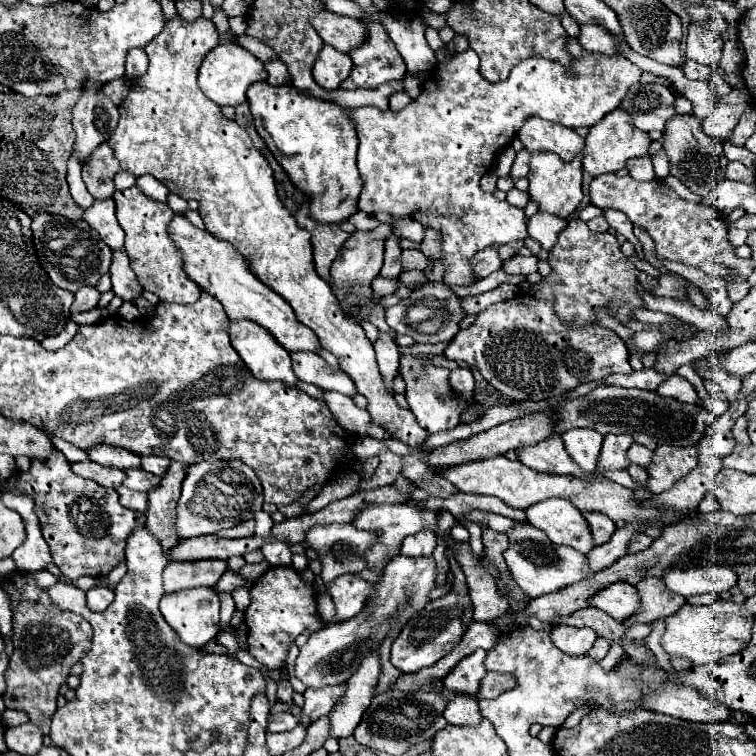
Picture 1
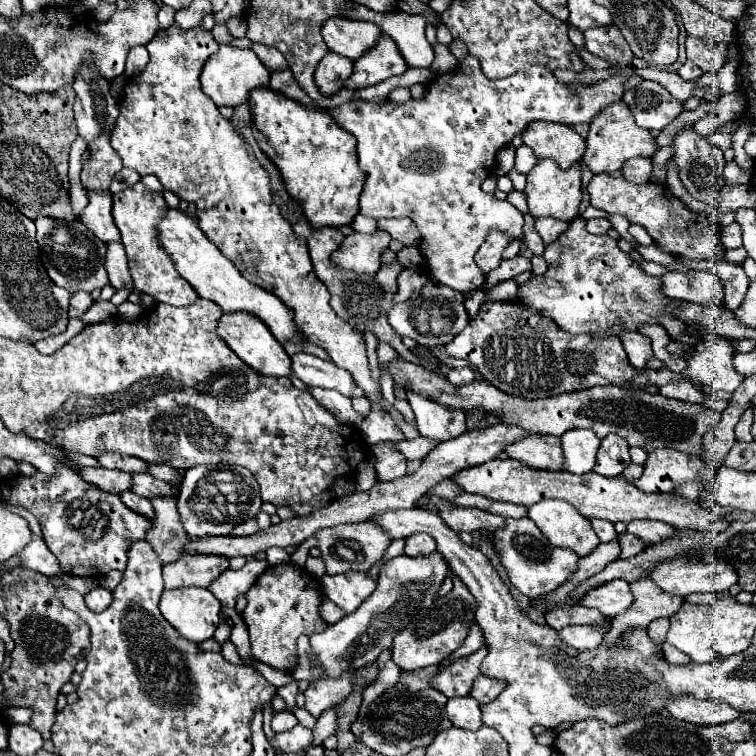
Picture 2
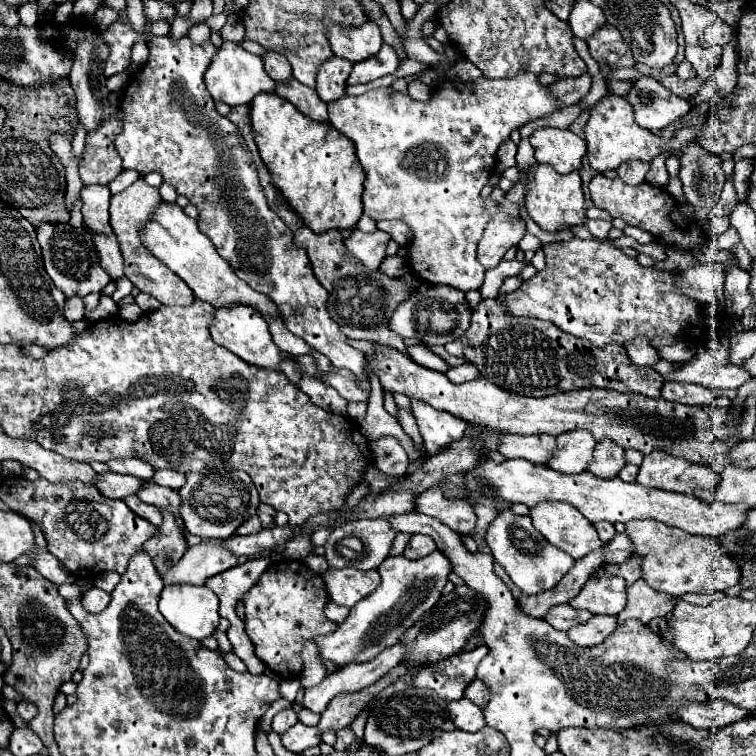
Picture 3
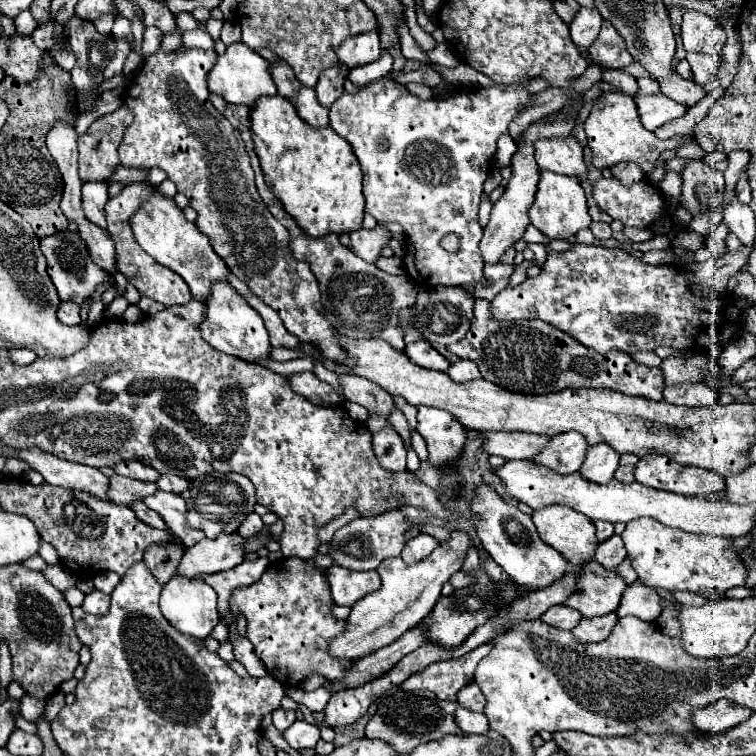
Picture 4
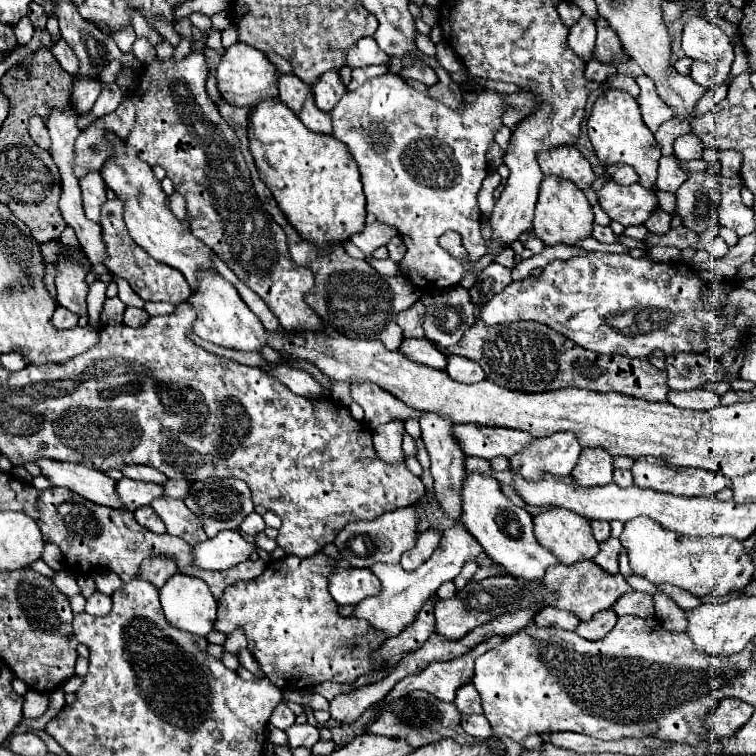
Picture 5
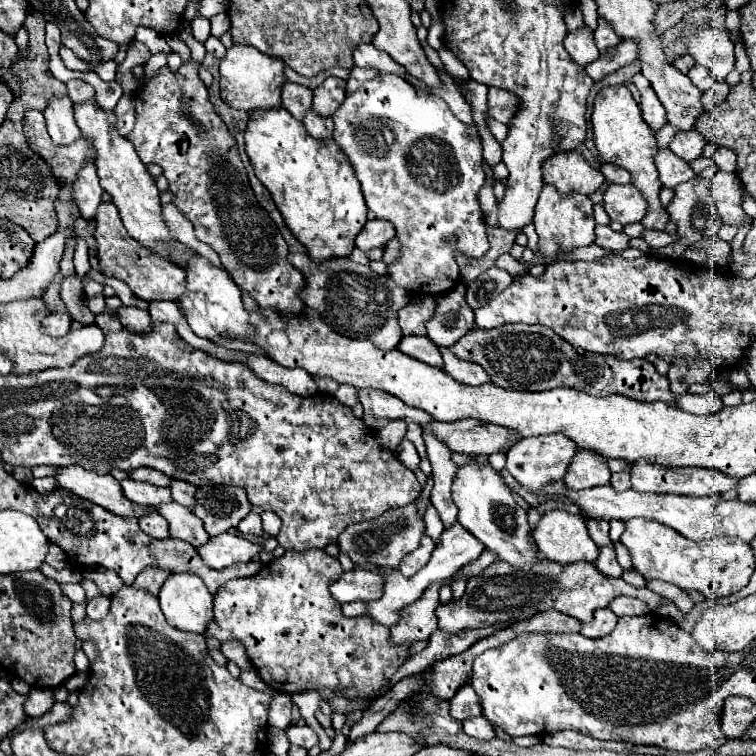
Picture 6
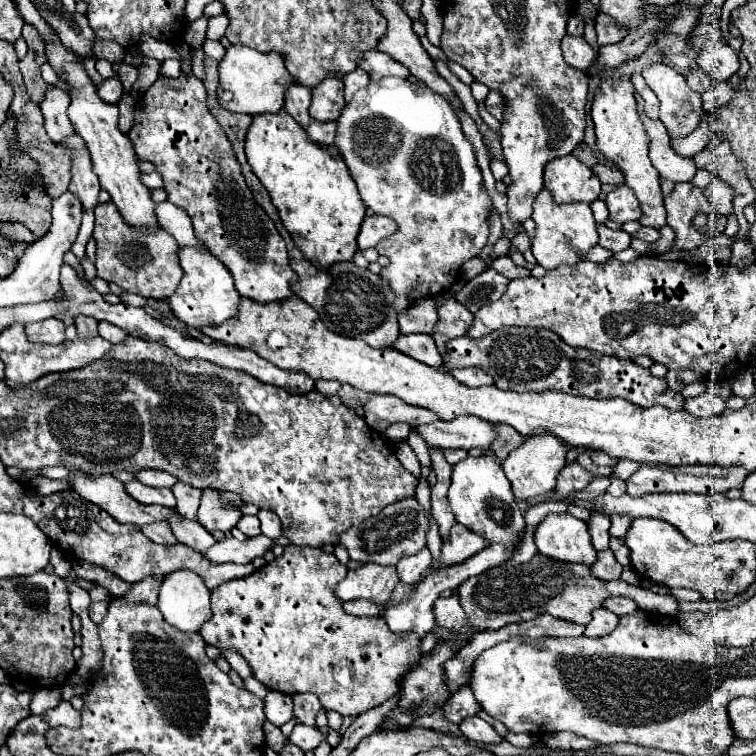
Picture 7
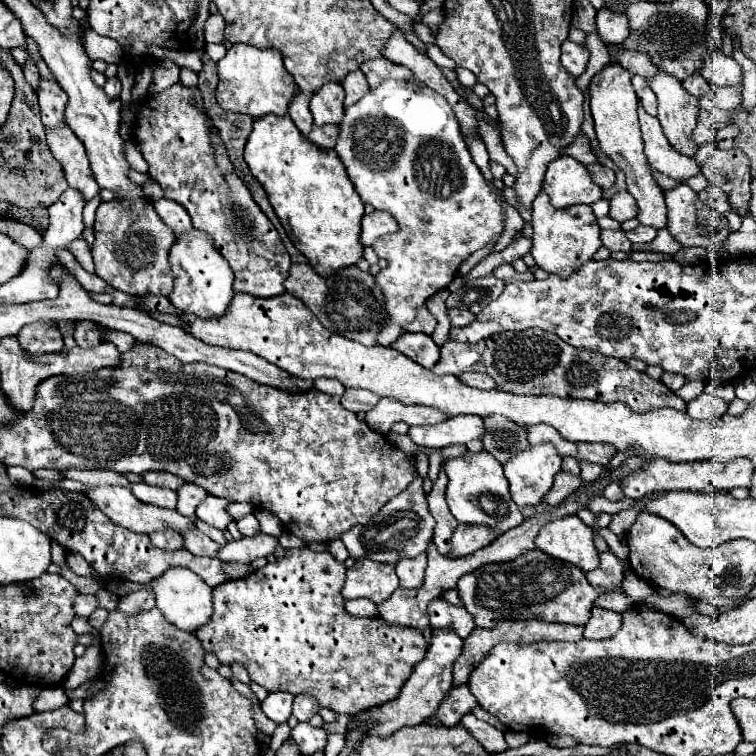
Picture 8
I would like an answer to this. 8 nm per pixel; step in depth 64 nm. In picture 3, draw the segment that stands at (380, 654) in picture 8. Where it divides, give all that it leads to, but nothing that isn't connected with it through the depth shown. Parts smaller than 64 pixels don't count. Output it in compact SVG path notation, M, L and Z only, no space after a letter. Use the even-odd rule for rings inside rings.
M282 560L282 562L272 562L270 568L260 576L260 580L242 596L242 602L246 606L246 632L254 644L256 656L276 674L282 678L298 678L302 672L302 642L312 640L318 634L330 634L334 630L334 622L330 622L322 614L322 606L328 602L328 594L324 588L324 582L318 574L314 574L304 562L300 560Z

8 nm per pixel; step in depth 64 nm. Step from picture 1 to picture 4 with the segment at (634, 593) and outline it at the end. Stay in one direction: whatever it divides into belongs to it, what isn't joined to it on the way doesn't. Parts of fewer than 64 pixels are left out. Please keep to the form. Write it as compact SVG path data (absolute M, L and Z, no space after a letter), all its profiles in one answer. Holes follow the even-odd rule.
M592 560L590 566L582 570L578 590L568 598L566 606L584 614L584 618L604 616L618 610L624 590L626 584L622 576L612 570L606 570L604 566Z

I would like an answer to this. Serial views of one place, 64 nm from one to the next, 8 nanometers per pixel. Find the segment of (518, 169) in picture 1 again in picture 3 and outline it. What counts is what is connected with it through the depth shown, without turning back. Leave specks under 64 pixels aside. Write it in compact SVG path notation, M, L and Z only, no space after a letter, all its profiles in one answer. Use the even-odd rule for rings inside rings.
M522 136L520 144L518 144L518 154L516 154L516 166L520 170L532 170L536 166L536 158L534 158L534 150L528 142L528 136Z

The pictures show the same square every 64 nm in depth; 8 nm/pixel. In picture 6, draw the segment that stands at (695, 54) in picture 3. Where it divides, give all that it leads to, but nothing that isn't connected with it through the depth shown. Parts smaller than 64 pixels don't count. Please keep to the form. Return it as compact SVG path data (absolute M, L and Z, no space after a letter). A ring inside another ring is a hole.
M696 64L690 72L688 72L688 78L694 82L694 86L698 86L702 92L706 92L712 84L714 84L714 78L710 74L710 70L706 70L706 66L700 66Z

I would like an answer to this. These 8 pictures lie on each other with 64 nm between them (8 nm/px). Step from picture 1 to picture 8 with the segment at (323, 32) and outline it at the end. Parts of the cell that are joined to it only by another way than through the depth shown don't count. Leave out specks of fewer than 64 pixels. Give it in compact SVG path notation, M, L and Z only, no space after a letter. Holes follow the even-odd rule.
M384 56L364 62L360 66L360 70L366 74L370 88L378 86L386 78L400 78L400 80L410 80L412 78L412 74L410 74L410 70L406 70L406 66L394 64L388 58L384 58Z

